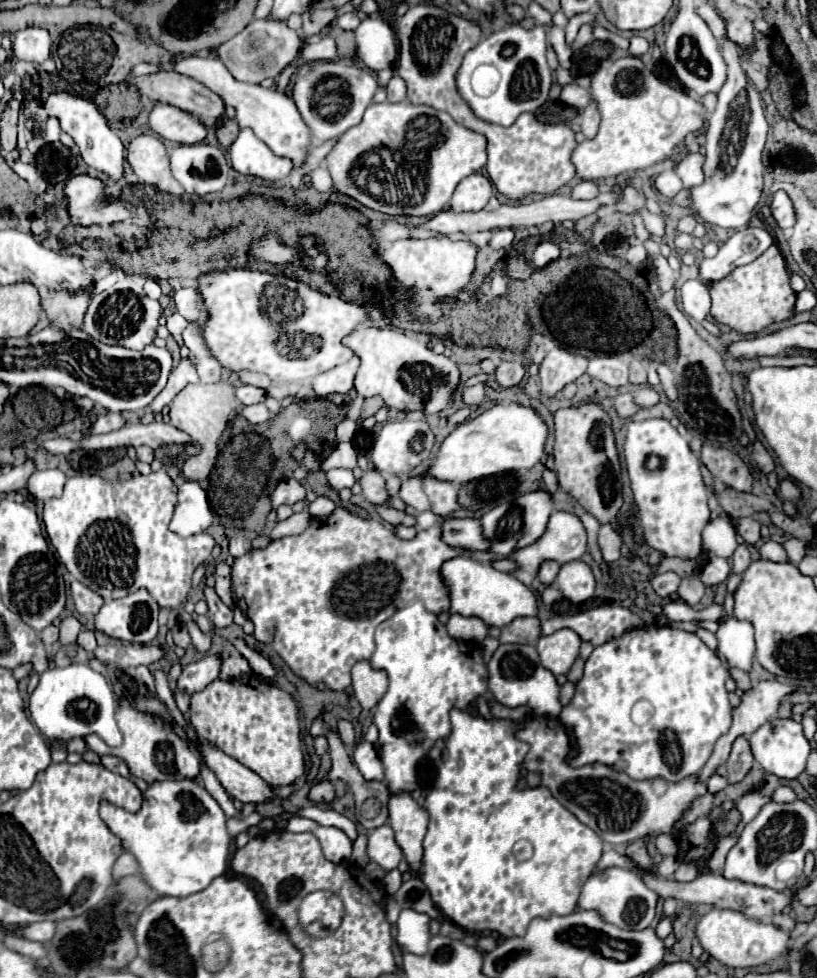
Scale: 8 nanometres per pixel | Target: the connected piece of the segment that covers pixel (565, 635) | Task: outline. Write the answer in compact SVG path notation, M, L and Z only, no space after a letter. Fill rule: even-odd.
M559 629L553 635L539 637L537 653L541 657L541 665L553 675L567 675L573 661L579 657L581 639L571 629Z

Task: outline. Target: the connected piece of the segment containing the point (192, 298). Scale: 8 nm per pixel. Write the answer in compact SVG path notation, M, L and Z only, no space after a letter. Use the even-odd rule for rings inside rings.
M183 285L175 291L175 305L177 305L177 311L189 321L189 323L195 323L199 321L201 317L201 311L203 311L203 299L197 291L195 285Z

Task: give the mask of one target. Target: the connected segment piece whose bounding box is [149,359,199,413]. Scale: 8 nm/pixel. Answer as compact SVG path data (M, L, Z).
M183 359L177 369L171 373L165 389L153 399L153 403L149 405L153 413L161 413L161 409L165 405L169 405L173 401L173 397L189 383L199 383L199 377L197 377L197 371L195 371L195 365L191 365L189 359Z

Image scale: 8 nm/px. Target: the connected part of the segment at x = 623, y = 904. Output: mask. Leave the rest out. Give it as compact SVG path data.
M609 867L603 873L593 873L581 891L579 907L581 909L595 909L603 915L603 919L611 925L617 925L619 929L635 929L641 931L651 925L651 921L657 915L657 899L659 895L651 891L639 875L635 875L629 869L621 867Z

